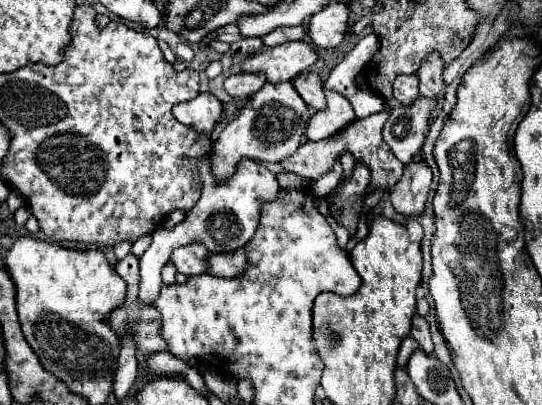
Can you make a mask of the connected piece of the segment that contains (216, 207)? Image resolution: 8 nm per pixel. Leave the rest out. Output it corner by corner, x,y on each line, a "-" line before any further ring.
208,151
206,155
202,155
196,161
196,167
200,171
200,181
202,181
202,195
200,195
198,203
190,211
186,211
186,217
182,223
174,225
172,229
158,227
156,231
152,231
152,243
146,249
146,253
140,257
140,295
138,295
138,299
146,305
150,305
152,299
156,299
160,285
162,285
160,271
168,263
170,253
176,247
182,247
188,243
202,243
210,253
226,253
226,251
244,247
252,239
252,235
258,227
260,205
264,201
272,201
280,191
276,175
272,171
268,171
266,167
262,167
258,161
250,161
250,159
242,159
238,163
234,175
230,175
224,181
218,181
212,171
210,155
212,153

